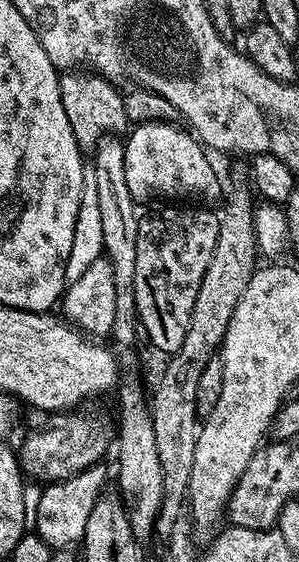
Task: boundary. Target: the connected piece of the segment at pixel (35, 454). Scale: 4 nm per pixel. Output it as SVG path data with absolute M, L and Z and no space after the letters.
M63 411L49 418L46 429L30 433L20 445L20 462L23 474L38 483L63 481L103 460L106 448L111 448L112 433L102 425L89 421L82 411Z

